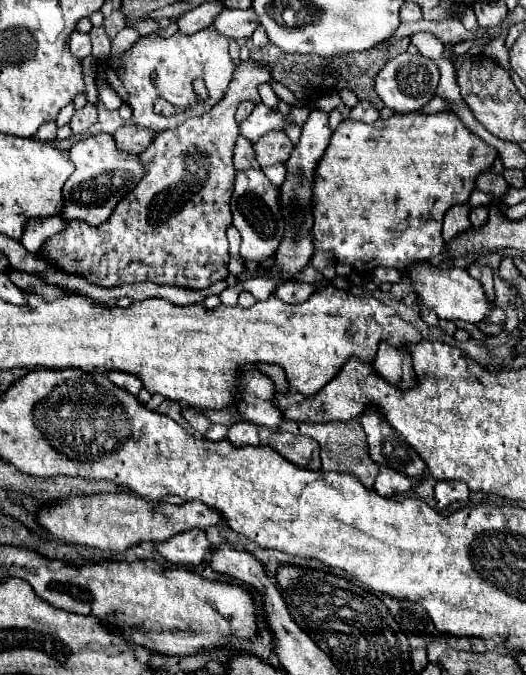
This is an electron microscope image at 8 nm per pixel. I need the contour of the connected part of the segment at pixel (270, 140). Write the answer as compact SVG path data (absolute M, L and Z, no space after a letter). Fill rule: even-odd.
M269 131L255 143L255 159L261 165L261 169L285 163L293 151L293 143L285 135L285 131Z

